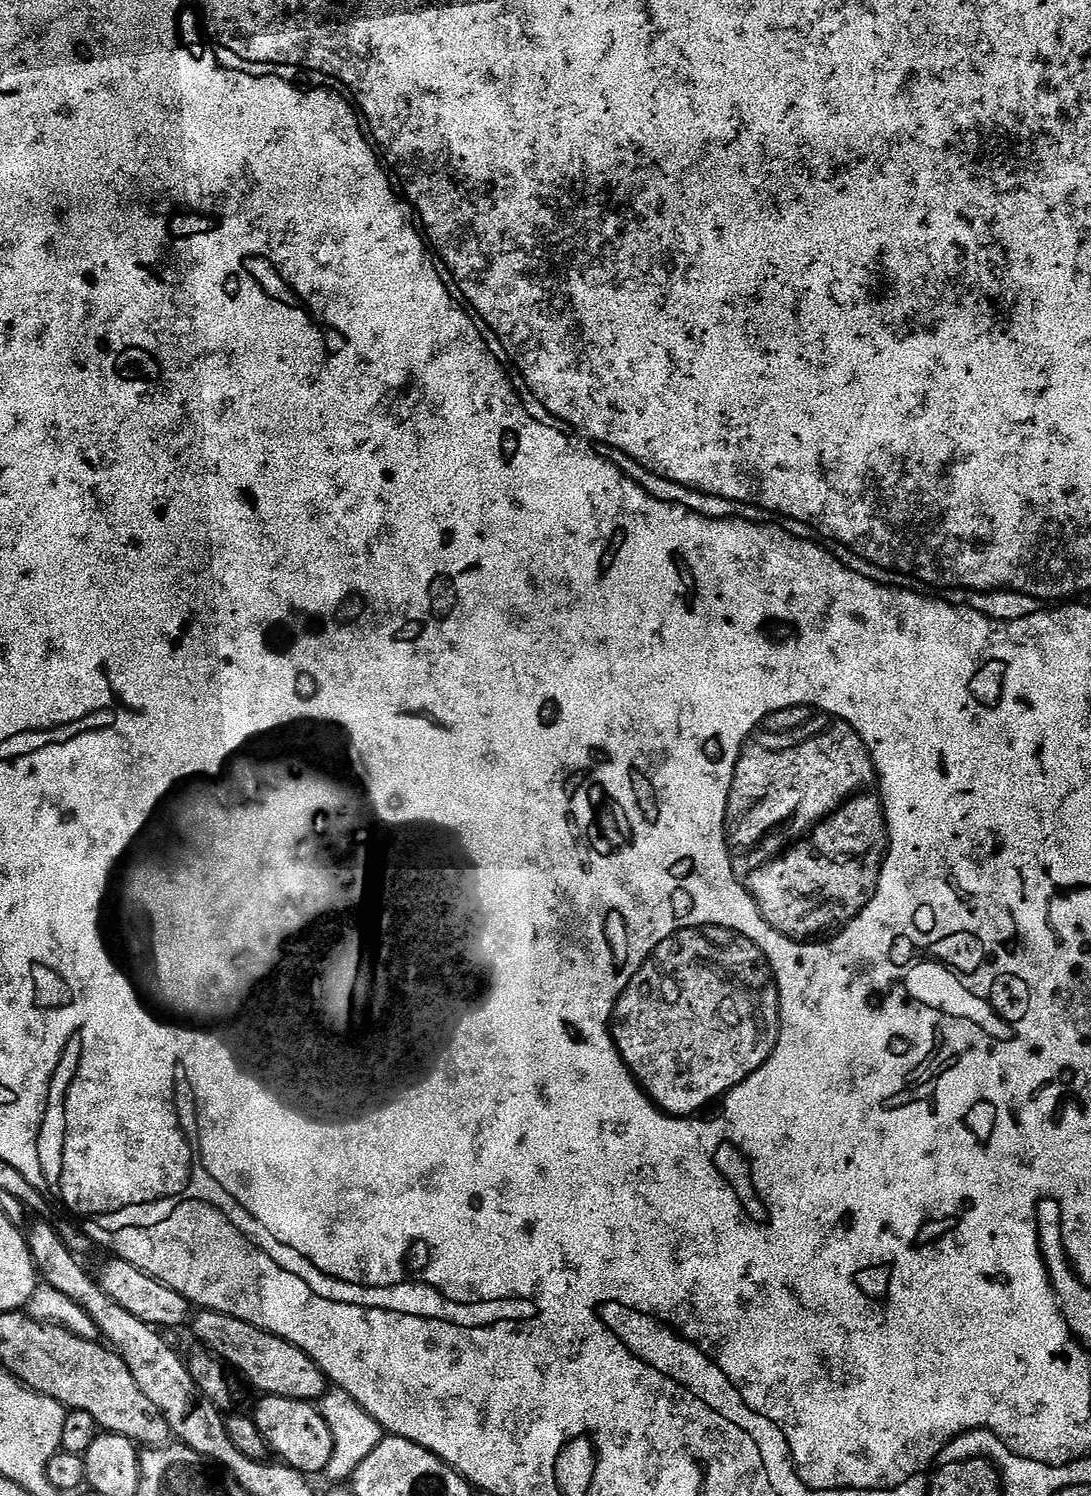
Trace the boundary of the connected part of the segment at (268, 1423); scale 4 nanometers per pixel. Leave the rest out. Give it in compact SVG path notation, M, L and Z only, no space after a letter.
M261 1395L259 1399L250 1415L258 1428L258 1434L262 1434L268 1444L269 1453L309 1478L315 1477L315 1472L323 1473L334 1452L334 1438L317 1405L281 1396Z

